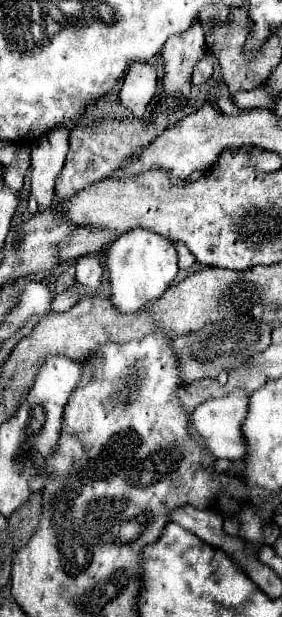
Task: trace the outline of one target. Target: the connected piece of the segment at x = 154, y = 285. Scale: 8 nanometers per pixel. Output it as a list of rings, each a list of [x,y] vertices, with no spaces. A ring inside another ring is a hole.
[[[134,228],[132,232],[116,238],[116,242],[112,242],[106,252],[106,268],[110,274],[114,306],[122,312],[136,312],[144,304],[160,298],[178,274],[176,262],[178,254],[174,244],[160,234]]]

